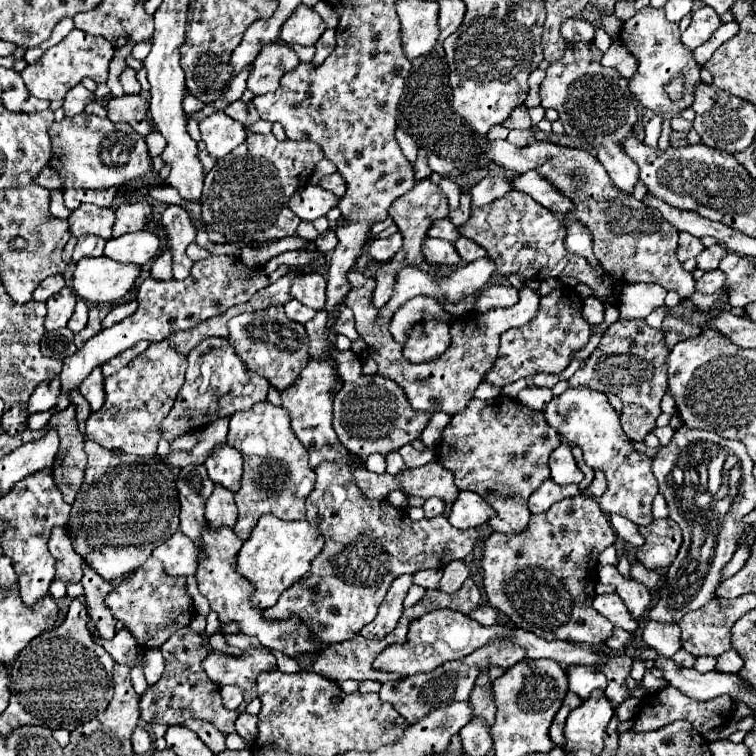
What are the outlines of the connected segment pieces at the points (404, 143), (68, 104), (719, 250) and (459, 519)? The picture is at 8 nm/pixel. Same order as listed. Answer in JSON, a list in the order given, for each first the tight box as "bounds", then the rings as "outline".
[{"bounds":[395,129,417,163],"outline":[[[395,129],[395,139],[397,139],[397,143],[401,145],[405,157],[407,157],[411,163],[415,163],[417,153],[415,153],[415,143],[413,143],[413,139],[411,139],[403,129]]]},{"bounds":[63,85,95,117],"outline":[[[75,85],[67,91],[65,95],[65,103],[63,103],[63,109],[65,109],[65,115],[67,117],[73,117],[77,113],[81,113],[85,109],[87,103],[95,101],[95,93],[87,91],[83,85]]]},{"bounds":[697,245,725,271],"outline":[[[711,245],[707,247],[701,255],[697,255],[697,267],[701,271],[715,271],[721,263],[721,259],[725,257],[725,249],[721,245]]]},{"bounds":[449,491,497,529],"outline":[[[461,491],[451,507],[449,521],[455,529],[469,529],[487,523],[495,515],[497,515],[495,509],[481,495],[471,491]]]}]

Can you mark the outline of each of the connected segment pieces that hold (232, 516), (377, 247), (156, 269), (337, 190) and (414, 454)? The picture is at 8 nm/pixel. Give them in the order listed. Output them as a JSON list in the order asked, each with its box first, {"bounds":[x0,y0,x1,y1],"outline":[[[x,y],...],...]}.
[{"bounds":[207,487,237,527],"outline":[[[215,487],[213,495],[207,499],[207,521],[211,527],[235,527],[237,523],[237,507],[231,491],[223,491],[223,487]]]},{"bounds":[369,233,403,263],"outline":[[[395,233],[387,239],[375,239],[369,245],[369,257],[381,263],[387,263],[389,259],[393,259],[393,255],[403,247],[403,237],[401,233]]]},{"bounds":[151,249,173,281],"outline":[[[169,249],[163,251],[163,253],[155,259],[153,269],[151,269],[151,277],[155,277],[155,279],[165,279],[165,281],[173,277],[173,275],[171,275],[171,253],[169,253]]]},{"bounds":[319,173,345,197],"outline":[[[333,173],[333,175],[323,177],[323,179],[319,181],[319,185],[321,185],[323,189],[331,191],[331,193],[337,195],[337,197],[343,197],[343,195],[345,195],[345,181],[343,181],[343,177],[341,177],[339,173]]]},{"bounds":[399,445,437,469],"outline":[[[411,445],[403,447],[399,453],[401,453],[401,457],[403,457],[403,461],[405,461],[405,465],[407,465],[409,469],[413,469],[413,467],[423,467],[423,465],[427,465],[427,463],[435,461],[435,457],[437,457],[435,449],[415,451]]]}]

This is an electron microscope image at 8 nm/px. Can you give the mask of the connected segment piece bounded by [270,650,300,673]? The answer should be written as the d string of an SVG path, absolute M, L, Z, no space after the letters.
M270 650L271 653L277 658L278 669L283 673L294 673L300 671L300 666L296 660L284 656L283 653L275 650Z

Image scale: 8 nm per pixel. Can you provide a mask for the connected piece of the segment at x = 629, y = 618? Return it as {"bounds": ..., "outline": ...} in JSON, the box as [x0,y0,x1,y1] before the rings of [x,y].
{"bounds":[593,593,639,633],"outline":[[[611,593],[611,595],[597,595],[593,599],[593,607],[605,615],[613,625],[629,631],[629,633],[635,633],[637,627],[639,627],[639,621],[633,619],[633,615],[629,613],[627,605],[623,603],[623,599],[617,595],[617,593]]]}

